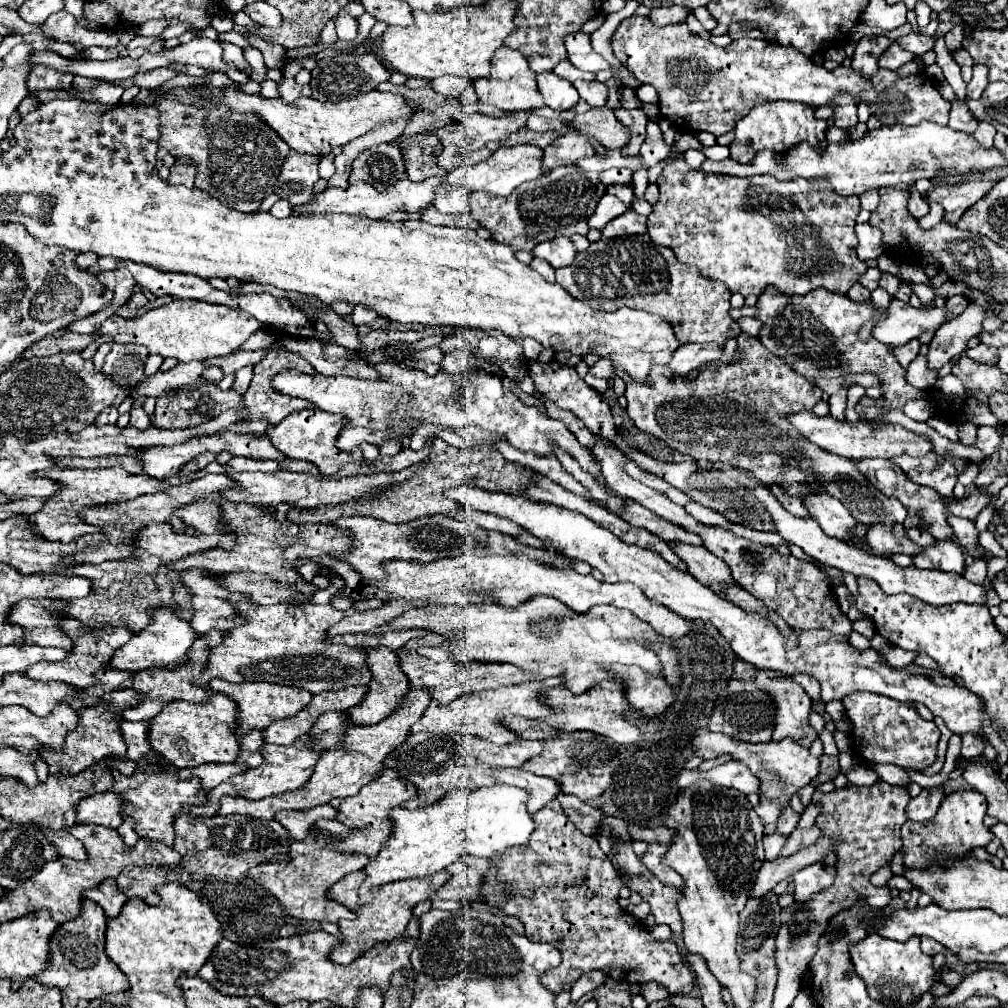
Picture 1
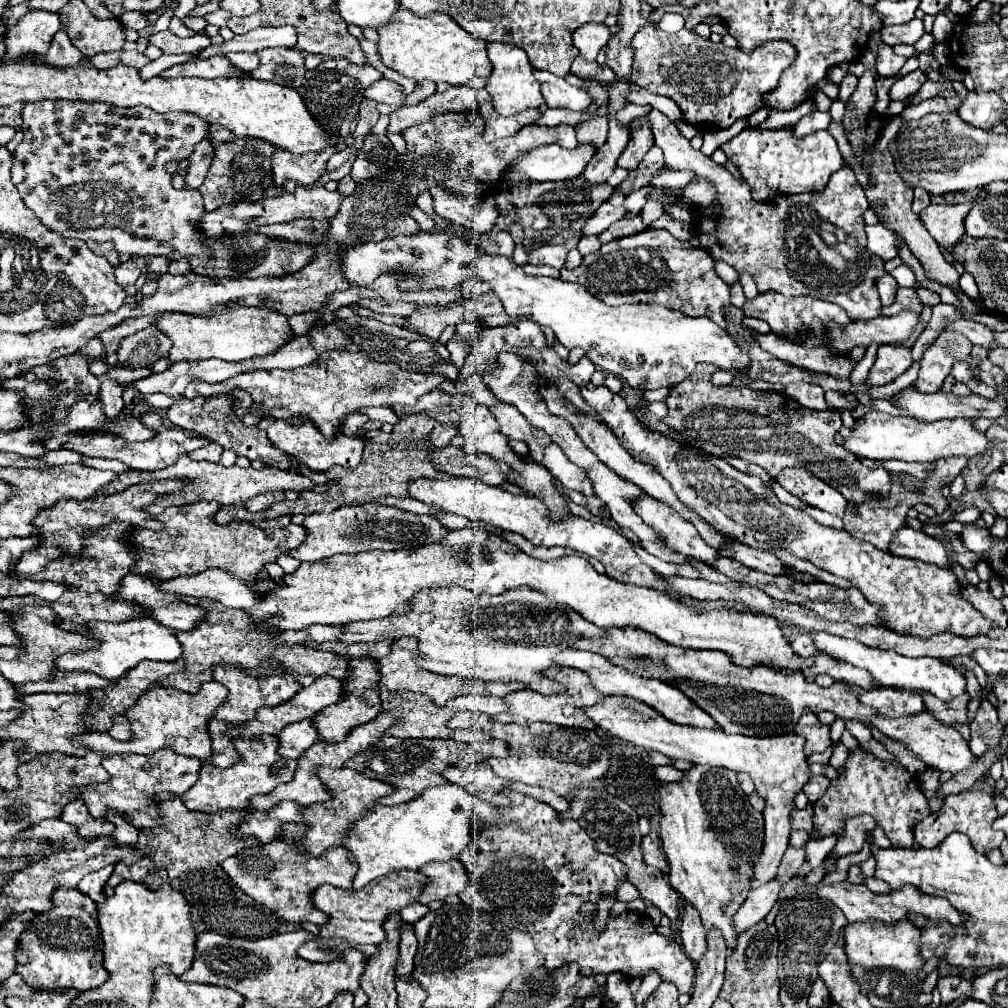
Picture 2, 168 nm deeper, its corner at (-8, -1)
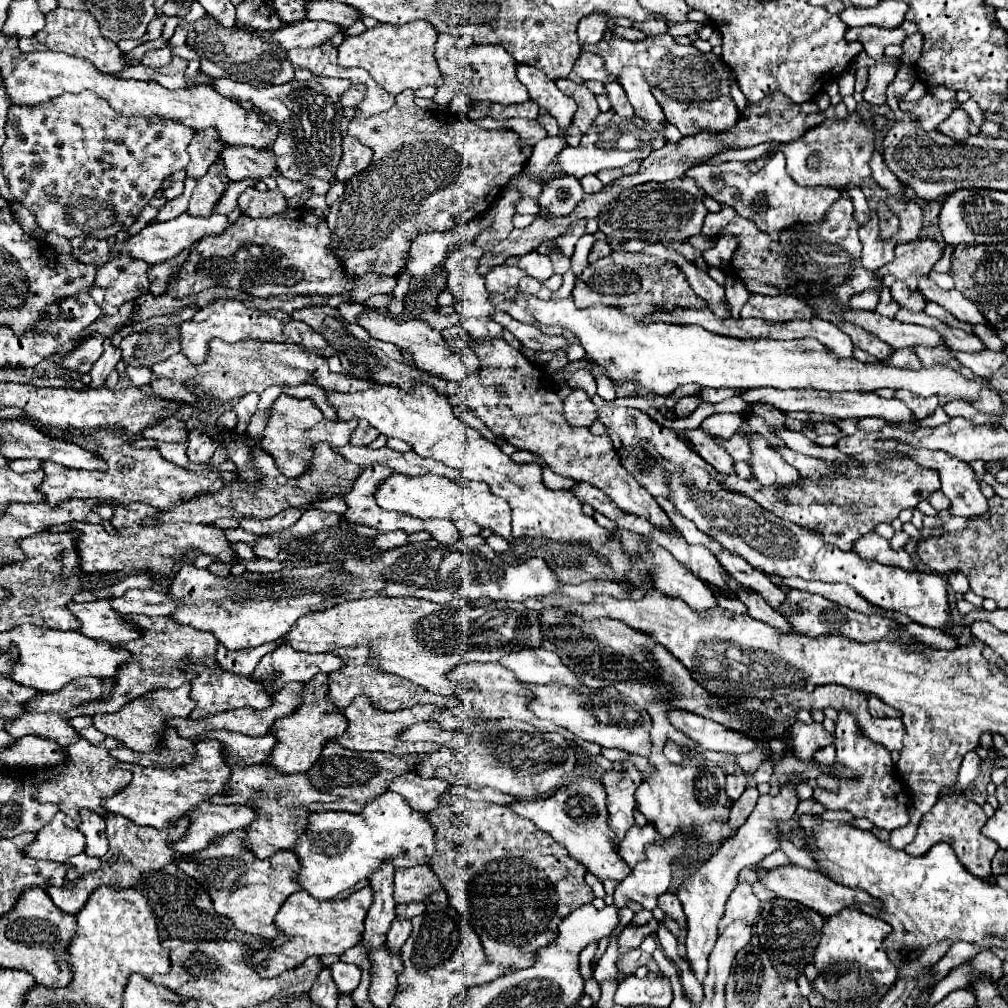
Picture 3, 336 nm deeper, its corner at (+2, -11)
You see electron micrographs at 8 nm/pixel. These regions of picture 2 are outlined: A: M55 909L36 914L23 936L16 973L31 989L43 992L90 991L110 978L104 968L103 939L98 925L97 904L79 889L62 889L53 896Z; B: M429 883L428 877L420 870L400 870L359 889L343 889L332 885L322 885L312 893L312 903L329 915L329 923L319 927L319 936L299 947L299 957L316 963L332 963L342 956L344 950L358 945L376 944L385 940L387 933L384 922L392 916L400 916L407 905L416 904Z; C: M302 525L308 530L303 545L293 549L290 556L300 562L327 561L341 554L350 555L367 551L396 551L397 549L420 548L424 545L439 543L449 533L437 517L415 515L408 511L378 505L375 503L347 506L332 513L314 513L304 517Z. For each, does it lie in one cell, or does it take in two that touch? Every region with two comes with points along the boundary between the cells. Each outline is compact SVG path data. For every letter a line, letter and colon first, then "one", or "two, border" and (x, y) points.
A: one
B: one
C: one

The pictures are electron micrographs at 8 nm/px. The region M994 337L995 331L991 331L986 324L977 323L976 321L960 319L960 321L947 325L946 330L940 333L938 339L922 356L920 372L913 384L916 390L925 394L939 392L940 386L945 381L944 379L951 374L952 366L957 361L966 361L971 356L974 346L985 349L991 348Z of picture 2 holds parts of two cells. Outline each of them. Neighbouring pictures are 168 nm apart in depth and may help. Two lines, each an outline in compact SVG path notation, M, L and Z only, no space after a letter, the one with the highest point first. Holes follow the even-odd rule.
M960 319L960 321L950 323L946 330L958 331L958 333L965 335L975 346L985 349L991 348L995 337L995 331L991 331L986 324L968 319Z
M945 330L933 345L924 352L920 372L914 386L916 390L933 394L939 392L944 379L951 374L957 361L966 361L975 345L958 331Z

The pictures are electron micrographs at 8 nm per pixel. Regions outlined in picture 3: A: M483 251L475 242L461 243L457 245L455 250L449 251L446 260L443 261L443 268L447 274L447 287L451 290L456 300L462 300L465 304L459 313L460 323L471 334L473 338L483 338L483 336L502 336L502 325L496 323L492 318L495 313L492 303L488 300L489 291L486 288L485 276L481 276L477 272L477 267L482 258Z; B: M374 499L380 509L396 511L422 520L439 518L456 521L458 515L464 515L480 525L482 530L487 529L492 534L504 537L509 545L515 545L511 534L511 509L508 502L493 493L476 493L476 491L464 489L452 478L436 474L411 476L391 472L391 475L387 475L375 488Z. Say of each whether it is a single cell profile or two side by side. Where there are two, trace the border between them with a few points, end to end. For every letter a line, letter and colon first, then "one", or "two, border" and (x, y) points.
A: one
B: one

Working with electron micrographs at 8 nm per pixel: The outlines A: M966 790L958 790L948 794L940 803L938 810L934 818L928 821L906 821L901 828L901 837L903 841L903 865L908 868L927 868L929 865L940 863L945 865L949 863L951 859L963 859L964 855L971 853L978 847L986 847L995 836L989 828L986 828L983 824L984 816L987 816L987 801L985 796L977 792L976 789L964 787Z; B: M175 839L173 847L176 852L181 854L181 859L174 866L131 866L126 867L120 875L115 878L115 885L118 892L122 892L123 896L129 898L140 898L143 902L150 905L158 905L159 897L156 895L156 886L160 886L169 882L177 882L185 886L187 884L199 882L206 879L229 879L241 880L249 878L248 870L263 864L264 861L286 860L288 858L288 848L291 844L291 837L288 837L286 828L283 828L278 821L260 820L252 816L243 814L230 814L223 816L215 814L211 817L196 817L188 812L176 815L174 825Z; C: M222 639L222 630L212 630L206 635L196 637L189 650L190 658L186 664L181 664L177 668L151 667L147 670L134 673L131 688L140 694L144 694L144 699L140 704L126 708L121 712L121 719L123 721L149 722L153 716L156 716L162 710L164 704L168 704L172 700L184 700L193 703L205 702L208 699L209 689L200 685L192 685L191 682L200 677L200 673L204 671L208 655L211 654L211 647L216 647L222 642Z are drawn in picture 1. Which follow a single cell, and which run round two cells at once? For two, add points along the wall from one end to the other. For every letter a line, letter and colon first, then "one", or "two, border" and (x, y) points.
A: one
B: one
C: one

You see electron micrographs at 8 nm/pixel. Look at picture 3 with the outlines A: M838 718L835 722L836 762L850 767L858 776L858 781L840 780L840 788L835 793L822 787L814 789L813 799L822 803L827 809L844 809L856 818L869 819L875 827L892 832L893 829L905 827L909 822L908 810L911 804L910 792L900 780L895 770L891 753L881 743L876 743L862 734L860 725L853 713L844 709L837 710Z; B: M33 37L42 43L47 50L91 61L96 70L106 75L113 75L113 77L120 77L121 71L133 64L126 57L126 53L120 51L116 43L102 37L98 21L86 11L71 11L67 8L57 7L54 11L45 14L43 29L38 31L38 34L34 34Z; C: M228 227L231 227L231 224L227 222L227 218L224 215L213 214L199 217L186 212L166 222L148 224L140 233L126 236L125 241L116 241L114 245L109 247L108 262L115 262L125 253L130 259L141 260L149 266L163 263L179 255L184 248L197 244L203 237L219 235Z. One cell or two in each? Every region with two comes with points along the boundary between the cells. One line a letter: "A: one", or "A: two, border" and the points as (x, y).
A: one
B: one
C: one

